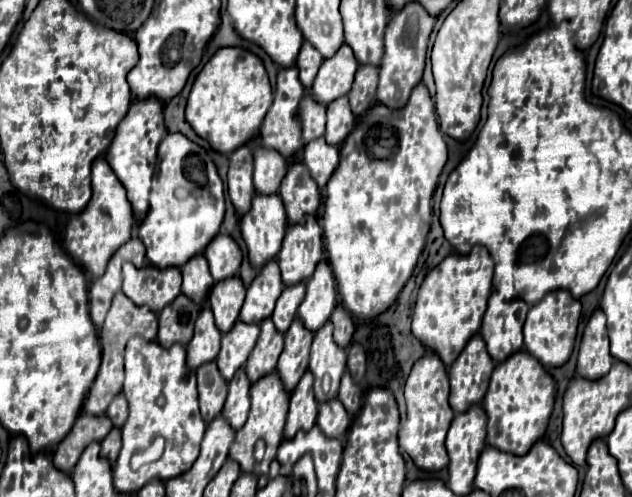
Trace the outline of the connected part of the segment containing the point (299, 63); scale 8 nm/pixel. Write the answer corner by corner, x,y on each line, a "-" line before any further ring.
304,41
302,49
298,53
298,59
296,59
296,67
300,71
300,81
306,89
312,87
312,81
320,69
322,61
324,61
324,57
320,55
320,51
316,51
316,47
312,47
312,43

